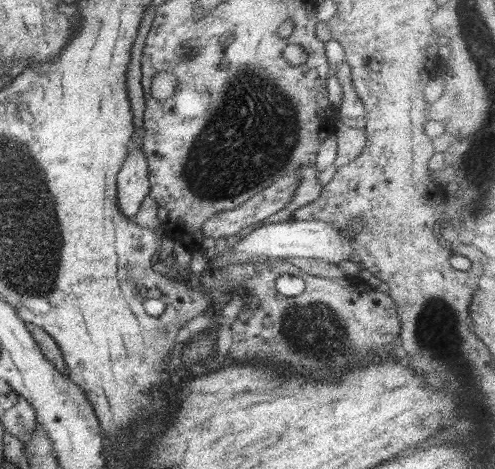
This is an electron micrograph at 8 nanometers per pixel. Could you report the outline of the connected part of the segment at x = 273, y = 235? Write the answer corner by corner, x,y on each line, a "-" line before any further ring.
288,219
279,223
262,225
261,229
255,229
245,239
241,239
230,249
230,255
238,263
256,262
258,257
269,257
284,261
287,257
305,257
305,259
323,259
327,263
345,261
355,253
355,239
345,238
340,230
333,229
332,225
324,221
303,221

